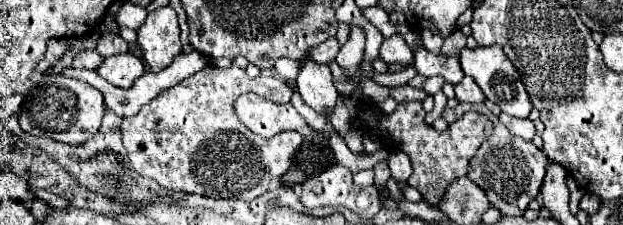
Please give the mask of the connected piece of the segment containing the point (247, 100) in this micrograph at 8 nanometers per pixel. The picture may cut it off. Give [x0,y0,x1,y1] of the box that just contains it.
[234,94,318,138]

